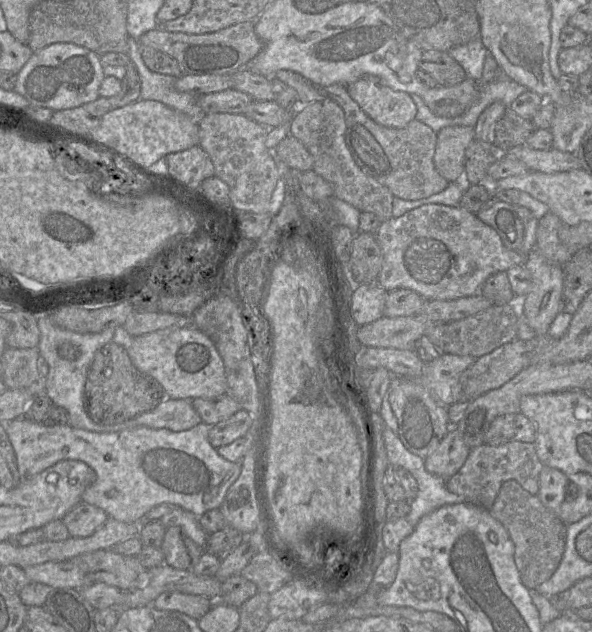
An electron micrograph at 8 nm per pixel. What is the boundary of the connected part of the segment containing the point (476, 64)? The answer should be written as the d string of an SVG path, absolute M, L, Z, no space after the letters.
M480 37L465 45L453 47L448 53L464 69L467 80L480 83L485 57L488 53Z

